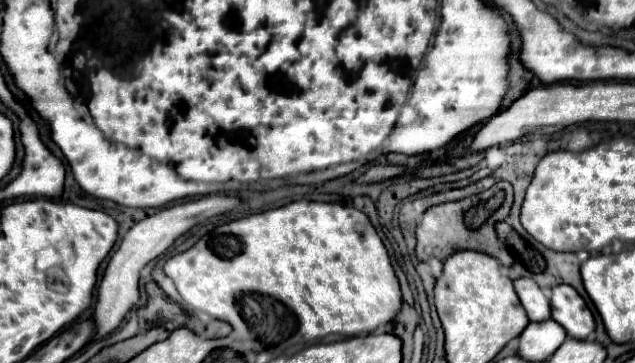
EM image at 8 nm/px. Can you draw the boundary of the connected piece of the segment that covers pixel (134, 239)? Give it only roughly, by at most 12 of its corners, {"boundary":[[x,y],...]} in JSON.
{"boundary":[[212,194],[160,208],[122,238],[100,282],[90,342],[140,298],[138,276],[192,226],[238,198]]}

